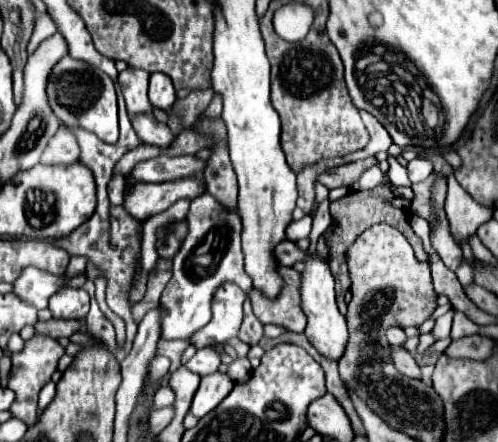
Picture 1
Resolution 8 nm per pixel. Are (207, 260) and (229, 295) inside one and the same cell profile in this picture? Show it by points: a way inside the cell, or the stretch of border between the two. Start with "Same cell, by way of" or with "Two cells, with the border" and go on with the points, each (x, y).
Two cells, with the border (192, 338), (197, 331), (200, 331), (211, 320), (214, 296), (225, 283), (236, 283), (246, 292)

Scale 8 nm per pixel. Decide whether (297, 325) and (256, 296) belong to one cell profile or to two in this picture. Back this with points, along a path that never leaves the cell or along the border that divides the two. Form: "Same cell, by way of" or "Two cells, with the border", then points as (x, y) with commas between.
Same cell, by way of (266, 307)

